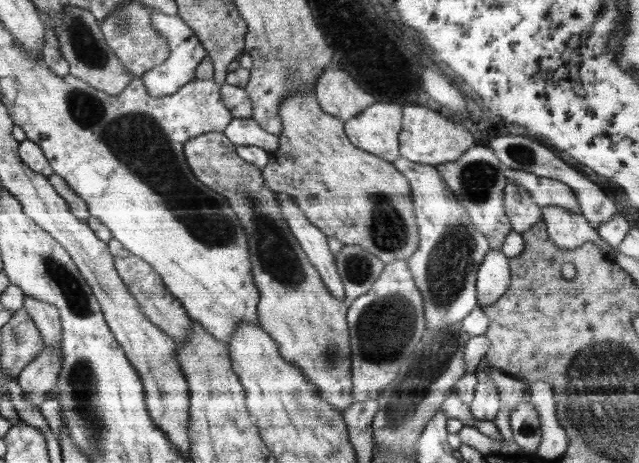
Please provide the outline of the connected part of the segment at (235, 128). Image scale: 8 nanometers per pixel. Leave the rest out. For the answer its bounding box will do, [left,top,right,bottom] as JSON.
[222,118,278,152]

